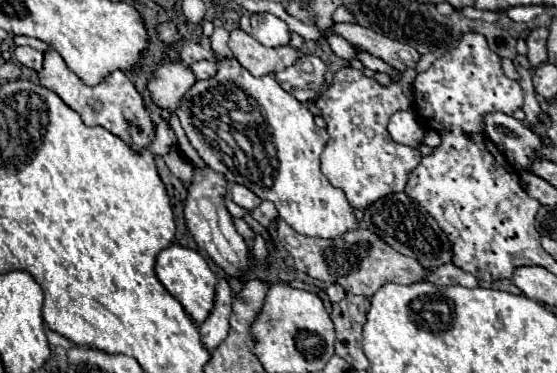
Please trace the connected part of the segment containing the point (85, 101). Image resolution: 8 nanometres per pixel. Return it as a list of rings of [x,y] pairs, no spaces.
[[[48,50],[48,52],[44,52],[44,68],[42,68],[42,72],[38,76],[40,76],[40,84],[46,86],[48,90],[56,92],[62,98],[64,104],[68,104],[74,112],[78,112],[86,126],[104,126],[112,134],[120,136],[124,142],[128,142],[136,150],[150,146],[150,142],[154,138],[154,128],[152,128],[150,114],[148,114],[148,110],[146,110],[146,106],[142,102],[142,96],[136,92],[134,84],[130,82],[130,78],[124,72],[114,70],[98,86],[86,86],[64,64],[60,54],[56,54],[54,50]]]

